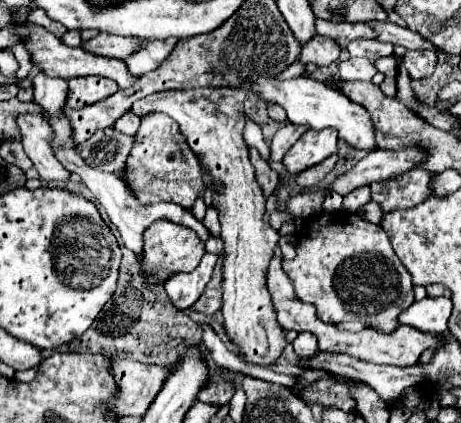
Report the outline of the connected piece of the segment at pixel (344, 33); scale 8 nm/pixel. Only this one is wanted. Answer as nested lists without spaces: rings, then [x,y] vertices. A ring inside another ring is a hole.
[[[315,20],[315,32],[321,36],[327,36],[335,40],[341,48],[347,48],[347,44],[355,38],[375,38],[371,34],[371,28],[363,24],[351,24],[351,22],[329,22],[329,20]]]

